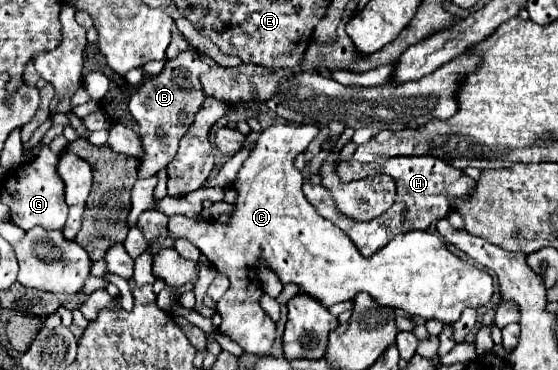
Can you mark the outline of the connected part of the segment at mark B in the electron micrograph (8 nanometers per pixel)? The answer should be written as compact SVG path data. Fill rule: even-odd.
M189 47L187 51L179 53L175 59L165 61L165 67L159 75L145 81L131 97L129 111L133 119L139 123L141 141L145 145L145 157L139 167L139 177L147 179L159 173L167 163L175 157L179 149L181 137L191 127L197 111L201 109L201 103L205 99L205 93L199 83L199 75L205 73L205 63L201 61L197 49Z

